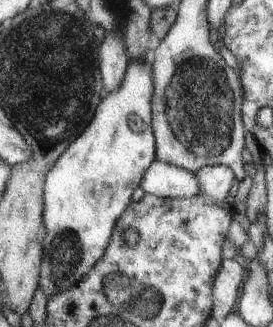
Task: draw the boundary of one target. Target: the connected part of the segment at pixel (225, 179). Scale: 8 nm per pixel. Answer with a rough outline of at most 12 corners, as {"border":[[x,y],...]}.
{"border":[[224,165],[194,171],[199,192],[223,201],[235,174]]}

